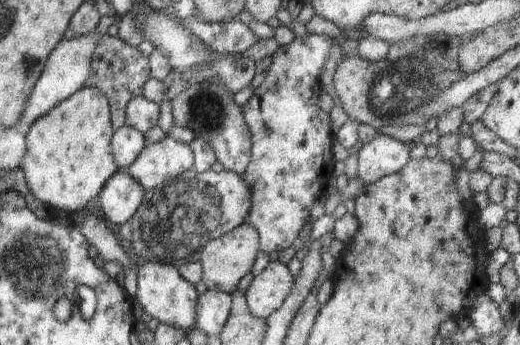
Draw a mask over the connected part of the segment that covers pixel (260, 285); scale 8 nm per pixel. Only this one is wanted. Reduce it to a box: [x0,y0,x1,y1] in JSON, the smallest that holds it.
[246,262,294,321]

